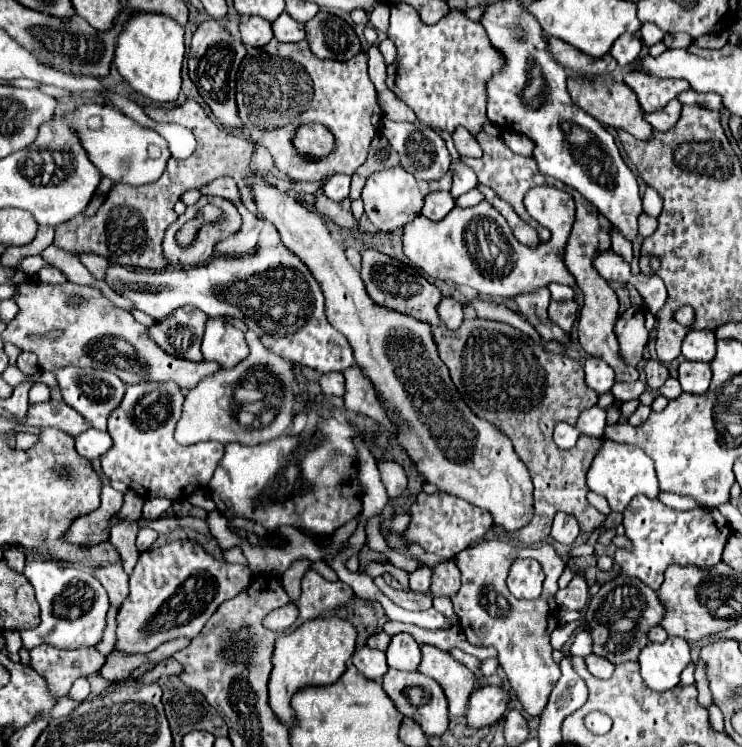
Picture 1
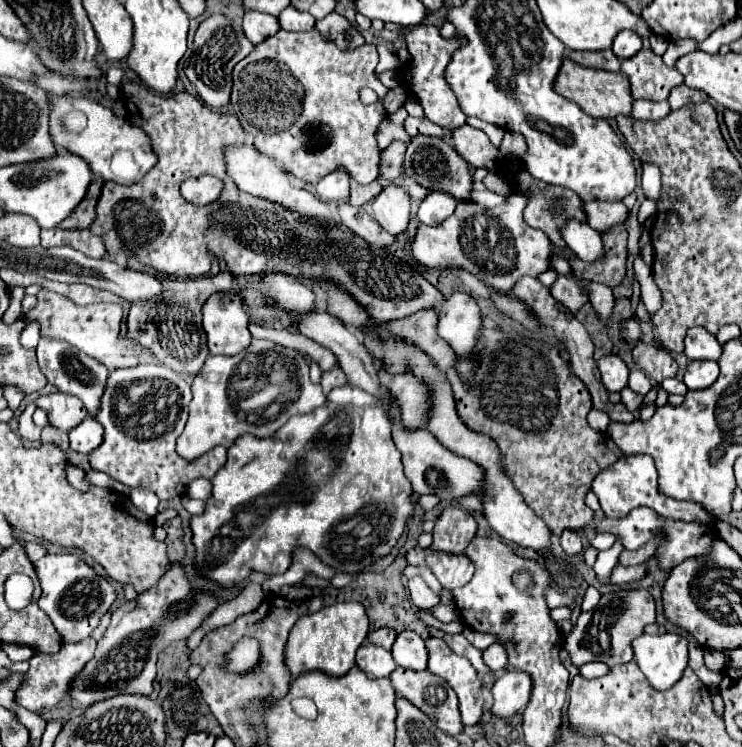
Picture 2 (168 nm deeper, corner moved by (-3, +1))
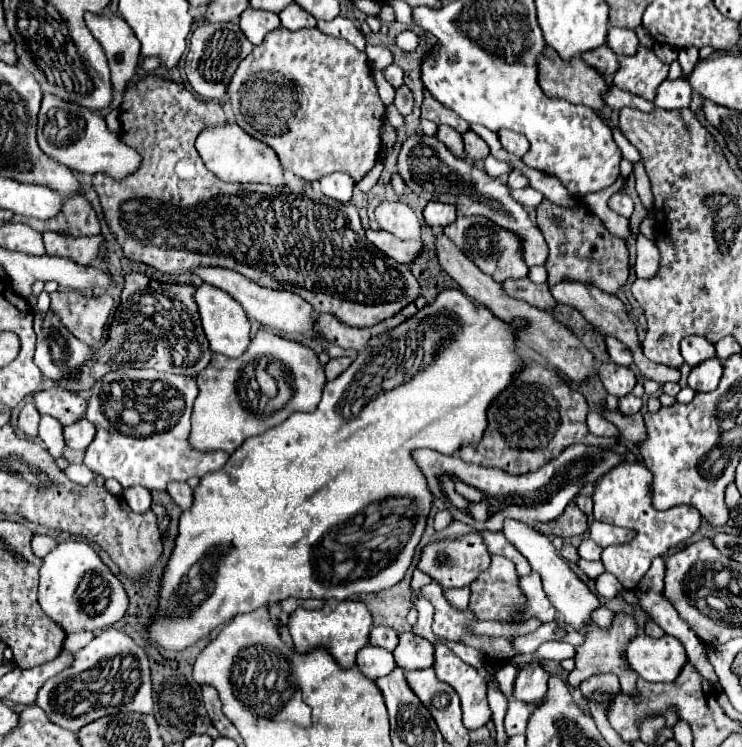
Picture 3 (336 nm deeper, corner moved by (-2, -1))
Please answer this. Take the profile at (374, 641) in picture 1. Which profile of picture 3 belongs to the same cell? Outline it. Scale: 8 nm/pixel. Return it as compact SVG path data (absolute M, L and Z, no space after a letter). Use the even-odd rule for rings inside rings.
M374 627L370 631L370 643L376 647L384 647L388 651L394 651L398 645L398 633L390 627Z

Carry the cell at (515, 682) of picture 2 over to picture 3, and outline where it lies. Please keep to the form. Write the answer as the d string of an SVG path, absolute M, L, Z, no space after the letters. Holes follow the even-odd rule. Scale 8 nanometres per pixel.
M528 663L520 669L512 695L514 699L522 703L534 703L540 701L546 695L546 683L548 683L548 671L544 671L538 663Z

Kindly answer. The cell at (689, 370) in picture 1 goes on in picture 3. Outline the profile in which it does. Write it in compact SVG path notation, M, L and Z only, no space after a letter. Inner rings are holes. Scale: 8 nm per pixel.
M710 359L710 361L702 361L700 365L692 367L690 377L688 377L688 387L692 387L698 393L704 391L714 391L720 383L722 377L722 363L720 359Z

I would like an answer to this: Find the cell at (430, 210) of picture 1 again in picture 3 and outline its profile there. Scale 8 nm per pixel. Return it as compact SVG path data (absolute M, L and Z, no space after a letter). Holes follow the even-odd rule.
M430 201L424 207L424 221L430 227L446 227L456 219L456 207L454 205L446 205L446 203L438 203L438 201Z

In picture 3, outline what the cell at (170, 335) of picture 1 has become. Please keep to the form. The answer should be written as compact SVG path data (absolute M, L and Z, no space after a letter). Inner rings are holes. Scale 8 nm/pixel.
M132 273L124 277L122 301L110 325L108 343L96 351L94 363L86 367L82 383L66 383L72 391L88 391L102 375L118 369L158 369L166 373L196 377L210 361L212 351L204 337L200 313L194 301L196 285L174 285Z

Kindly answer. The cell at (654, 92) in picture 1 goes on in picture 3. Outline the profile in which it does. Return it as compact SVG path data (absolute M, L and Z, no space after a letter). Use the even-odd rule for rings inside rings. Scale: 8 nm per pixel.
M640 47L636 55L620 59L620 69L612 83L624 91L654 101L656 89L666 77L668 65L662 63L648 47Z

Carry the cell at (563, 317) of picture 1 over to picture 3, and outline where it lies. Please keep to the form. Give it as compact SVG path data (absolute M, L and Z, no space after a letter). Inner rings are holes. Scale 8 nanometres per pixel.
M544 199L538 207L538 227L550 247L550 255L544 265L548 269L550 287L560 281L580 281L584 285L594 285L604 293L616 295L618 289L626 283L630 275L626 243L612 235L604 227L600 217L584 205L580 205L578 209L564 209ZM552 217L562 217L562 221L556 223Z

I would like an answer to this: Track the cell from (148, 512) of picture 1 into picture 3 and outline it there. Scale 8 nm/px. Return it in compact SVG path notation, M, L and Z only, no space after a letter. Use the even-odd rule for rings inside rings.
M146 487L124 489L124 499L126 499L128 507L136 513L146 513L152 505L152 495L150 495L150 491L146 491Z

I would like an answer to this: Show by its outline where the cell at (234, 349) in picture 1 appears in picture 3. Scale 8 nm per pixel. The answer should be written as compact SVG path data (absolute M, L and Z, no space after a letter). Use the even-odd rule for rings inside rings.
M202 283L194 295L196 303L198 303L198 311L202 317L202 327L206 333L206 339L210 343L212 353L222 353L226 357L238 357L242 355L248 345L250 345L250 321L242 309L242 305L238 301L234 301L228 293L224 293L222 289Z

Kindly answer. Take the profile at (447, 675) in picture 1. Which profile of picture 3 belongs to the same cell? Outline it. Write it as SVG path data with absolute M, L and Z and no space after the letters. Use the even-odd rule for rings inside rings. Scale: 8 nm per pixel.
M434 641L434 667L436 677L446 681L460 697L466 729L486 725L492 711L486 701L486 679L468 663L458 659L442 641Z

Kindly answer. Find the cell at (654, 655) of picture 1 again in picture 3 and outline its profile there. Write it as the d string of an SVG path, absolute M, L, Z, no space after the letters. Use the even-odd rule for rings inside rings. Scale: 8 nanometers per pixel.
M640 633L630 641L626 661L646 681L672 683L686 665L686 653L682 643L672 635L652 639L646 633Z

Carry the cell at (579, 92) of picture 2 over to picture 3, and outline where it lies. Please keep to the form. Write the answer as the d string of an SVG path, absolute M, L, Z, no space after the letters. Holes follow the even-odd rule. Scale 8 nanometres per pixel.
M546 47L546 51L538 57L538 83L548 97L564 99L574 105L586 105L586 107L592 107L594 111L600 111L606 105L604 93L608 93L610 89L610 83L604 79L604 75L594 71L590 65L582 63L580 57L562 61L552 47Z

